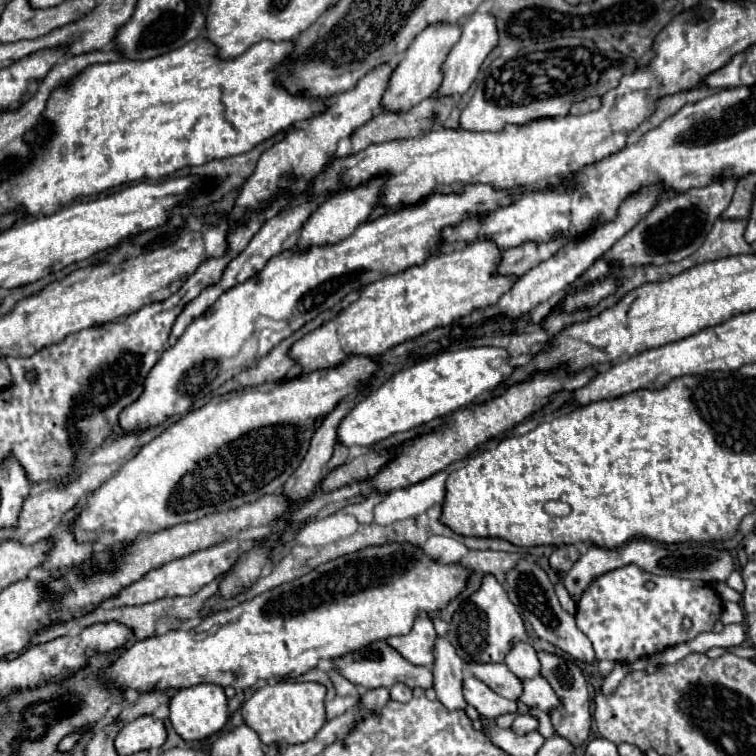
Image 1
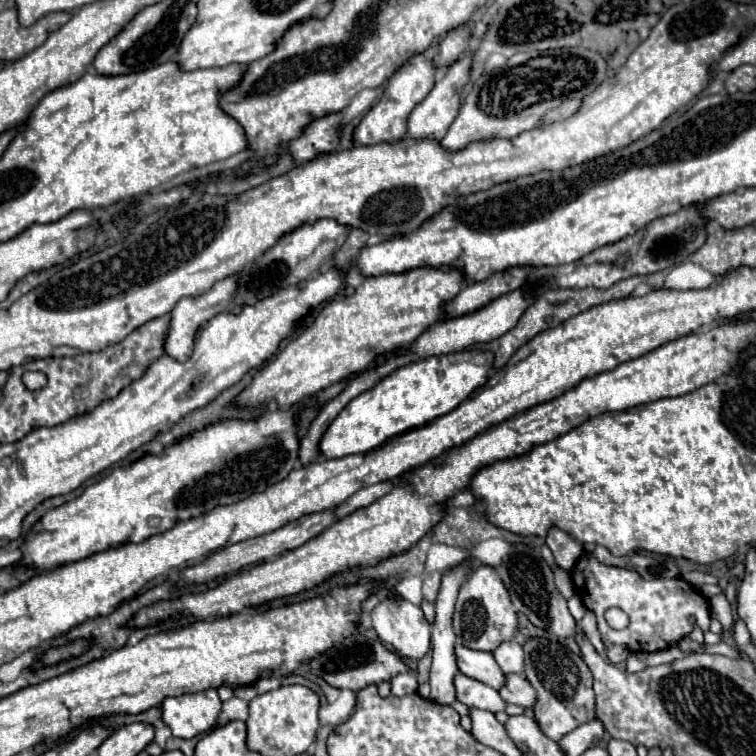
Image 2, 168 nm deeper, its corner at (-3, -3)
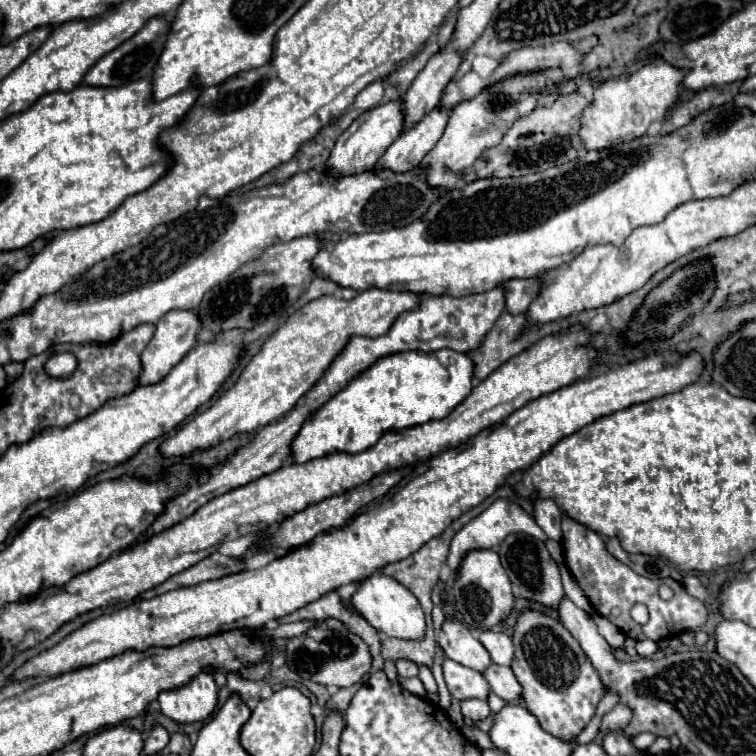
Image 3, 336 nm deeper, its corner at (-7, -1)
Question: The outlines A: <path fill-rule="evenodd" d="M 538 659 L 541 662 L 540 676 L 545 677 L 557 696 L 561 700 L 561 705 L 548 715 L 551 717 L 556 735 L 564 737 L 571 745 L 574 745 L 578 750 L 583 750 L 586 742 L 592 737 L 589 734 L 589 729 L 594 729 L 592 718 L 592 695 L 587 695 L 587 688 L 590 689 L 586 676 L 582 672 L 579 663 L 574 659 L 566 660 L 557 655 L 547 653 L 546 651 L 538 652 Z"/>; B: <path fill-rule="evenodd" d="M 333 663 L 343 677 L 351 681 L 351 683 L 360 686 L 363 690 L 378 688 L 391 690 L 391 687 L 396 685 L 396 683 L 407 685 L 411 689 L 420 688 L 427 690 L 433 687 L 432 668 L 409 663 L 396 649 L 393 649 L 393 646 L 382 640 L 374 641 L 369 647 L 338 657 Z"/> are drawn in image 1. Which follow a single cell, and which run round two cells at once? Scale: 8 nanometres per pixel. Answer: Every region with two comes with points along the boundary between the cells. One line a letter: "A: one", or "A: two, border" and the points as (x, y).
A: one
B: one

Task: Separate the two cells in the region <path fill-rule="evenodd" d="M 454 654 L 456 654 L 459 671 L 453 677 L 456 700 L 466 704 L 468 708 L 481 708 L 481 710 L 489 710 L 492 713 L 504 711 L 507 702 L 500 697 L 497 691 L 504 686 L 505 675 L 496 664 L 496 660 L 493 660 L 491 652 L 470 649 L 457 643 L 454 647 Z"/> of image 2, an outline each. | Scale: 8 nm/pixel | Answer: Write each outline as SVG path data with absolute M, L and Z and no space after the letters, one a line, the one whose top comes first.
M457 643L454 654L459 673L487 684L497 691L504 686L505 675L496 664L496 660L493 660L491 652L470 649Z
M462 673L453 677L453 687L456 700L466 704L468 708L481 708L496 713L504 711L507 706L507 702L500 697L497 690Z

